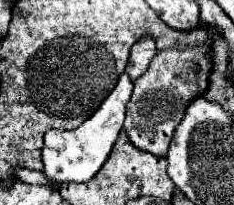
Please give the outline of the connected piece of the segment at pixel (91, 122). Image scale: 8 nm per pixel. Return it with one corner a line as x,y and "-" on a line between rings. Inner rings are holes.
127,73
121,75
117,81
115,89
109,93
109,97
103,101
103,105
77,129
73,131
61,131
61,129
51,129
45,133
45,147
43,147
43,165
45,165
45,175
51,177
53,181
67,183
85,183
89,181
107,161
119,131
123,129
123,119
125,119
125,105
131,97
133,91
133,81
129,79

